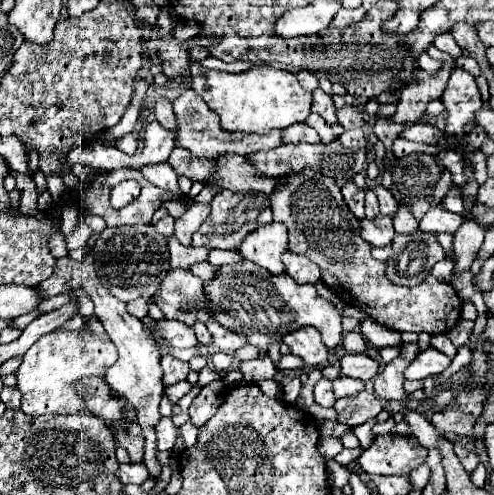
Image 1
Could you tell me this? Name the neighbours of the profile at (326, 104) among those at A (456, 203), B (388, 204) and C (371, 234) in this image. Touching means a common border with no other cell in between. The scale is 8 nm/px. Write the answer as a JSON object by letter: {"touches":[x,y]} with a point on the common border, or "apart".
{"A":"apart","B":"apart","C":"apart"}

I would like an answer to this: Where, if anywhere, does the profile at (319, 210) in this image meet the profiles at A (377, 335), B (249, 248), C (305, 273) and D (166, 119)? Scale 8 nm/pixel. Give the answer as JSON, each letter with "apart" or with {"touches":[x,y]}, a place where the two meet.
{"A":{"touches":[384,324]},"B":{"touches":[287,231]},"C":{"touches":[309,260]},"D":"apart"}

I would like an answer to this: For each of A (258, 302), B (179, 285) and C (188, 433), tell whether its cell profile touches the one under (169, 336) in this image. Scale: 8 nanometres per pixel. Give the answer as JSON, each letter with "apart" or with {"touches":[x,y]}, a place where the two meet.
{"A":"apart","B":{"touches":[179,320]},"C":"apart"}

